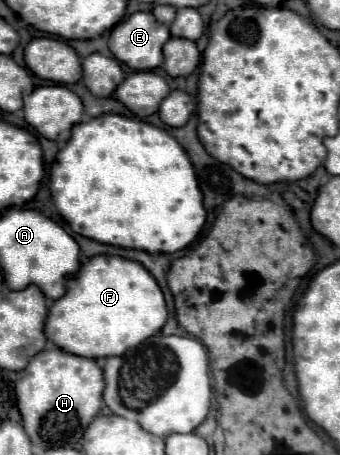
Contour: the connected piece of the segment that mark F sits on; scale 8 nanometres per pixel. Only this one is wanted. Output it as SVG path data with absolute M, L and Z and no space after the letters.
M98 254L92 256L86 264L82 264L74 276L66 278L66 294L52 304L44 324L44 334L60 350L96 360L114 354L125 354L137 347L138 342L144 342L146 338L154 336L164 326L167 318L164 294L156 280L152 278L152 274L140 262L110 254Z

